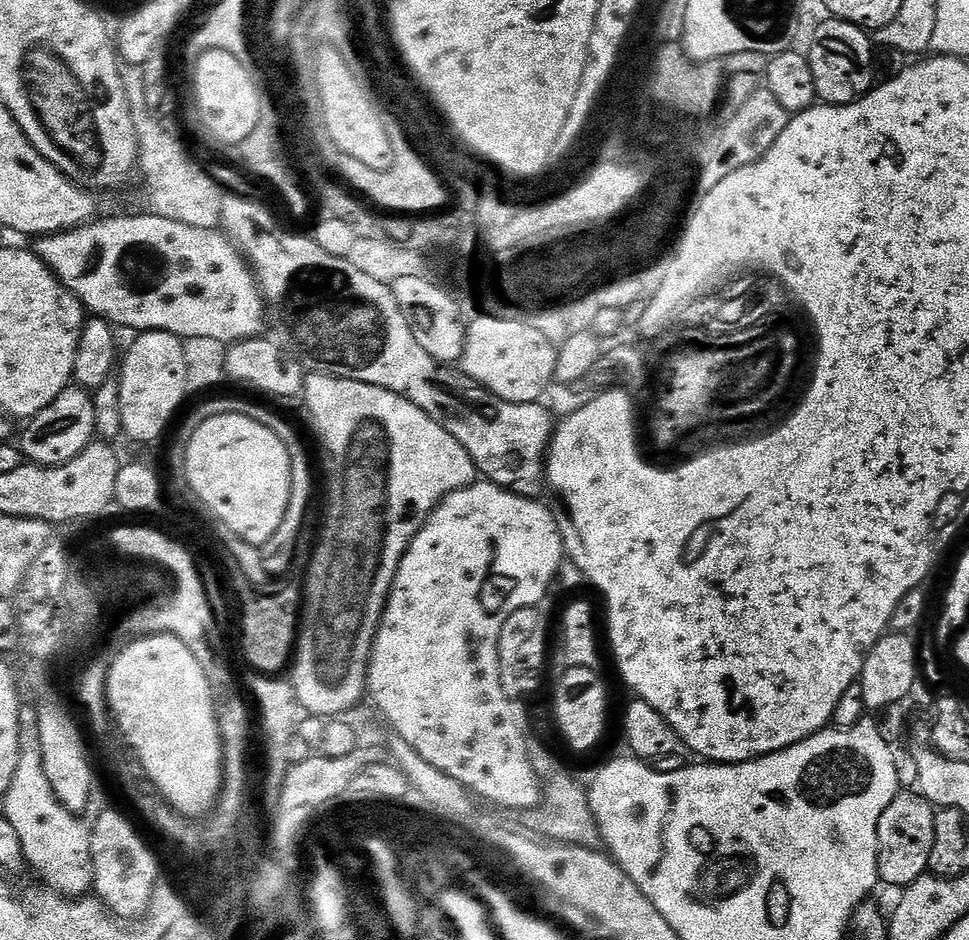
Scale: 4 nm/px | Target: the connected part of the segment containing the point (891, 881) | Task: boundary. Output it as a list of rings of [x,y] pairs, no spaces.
[[[901,791],[879,819],[879,874],[886,886],[908,887],[931,867],[937,809],[924,796],[912,792]]]

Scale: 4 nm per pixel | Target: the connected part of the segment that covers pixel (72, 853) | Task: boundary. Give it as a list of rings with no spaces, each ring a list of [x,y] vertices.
[[[25,735],[22,744],[27,754],[20,757],[12,790],[3,801],[2,814],[10,826],[18,830],[27,867],[32,867],[52,887],[49,889],[69,898],[87,897],[96,882],[96,857],[92,855],[92,829],[89,821],[80,820],[84,818],[62,804],[52,792],[44,771],[37,770],[40,768],[39,736]]]

